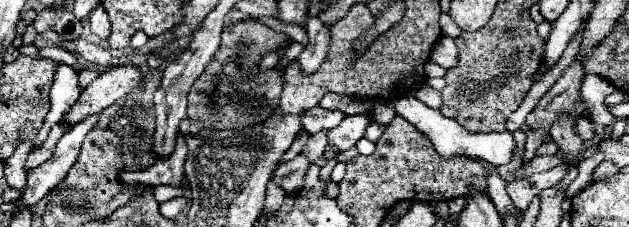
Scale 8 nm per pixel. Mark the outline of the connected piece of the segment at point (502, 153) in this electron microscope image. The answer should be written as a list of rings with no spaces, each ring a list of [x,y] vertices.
[[[404,96],[404,98],[398,98],[394,102],[394,108],[396,108],[396,114],[400,114],[402,118],[406,118],[410,124],[414,124],[420,132],[424,132],[438,154],[442,154],[444,158],[452,158],[456,154],[460,156],[466,156],[466,158],[482,158],[482,160],[490,160],[490,164],[496,164],[496,166],[504,166],[512,160],[514,156],[514,148],[516,148],[516,140],[512,136],[512,132],[490,132],[490,134],[472,134],[472,132],[466,132],[456,120],[450,120],[446,116],[442,116],[440,110],[432,110],[428,108],[426,104],[422,104],[418,98],[414,96]]]

